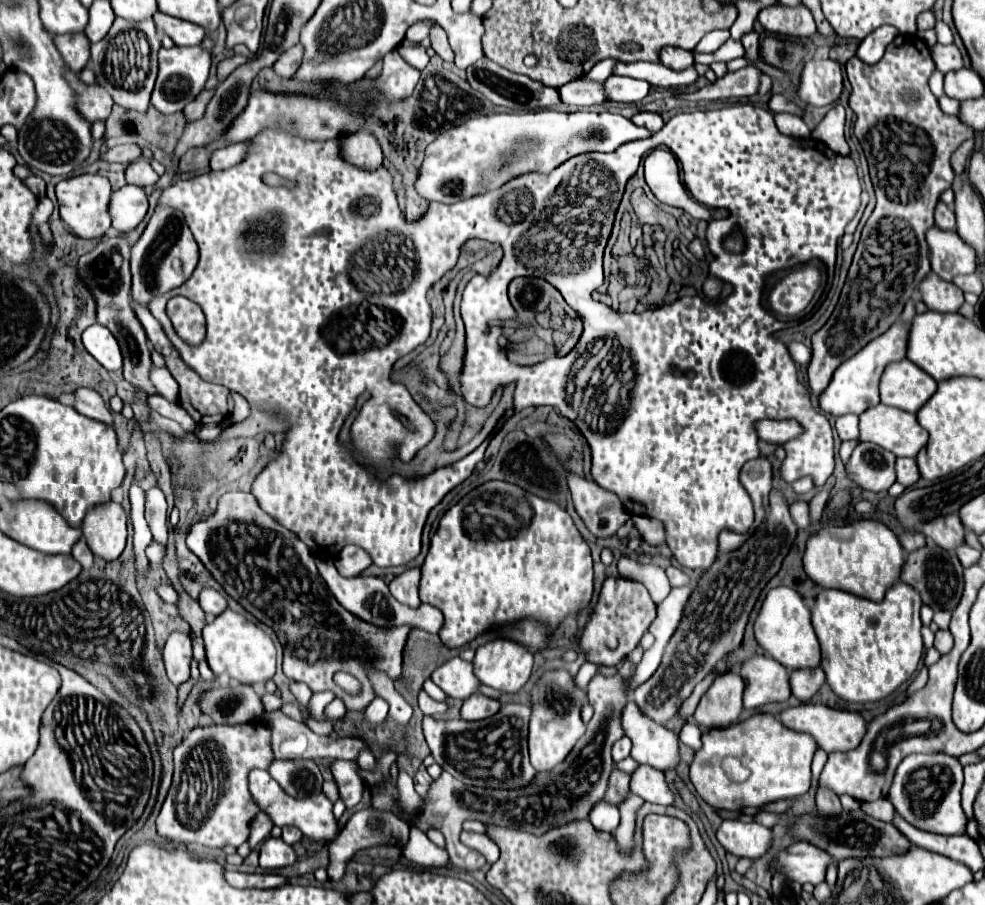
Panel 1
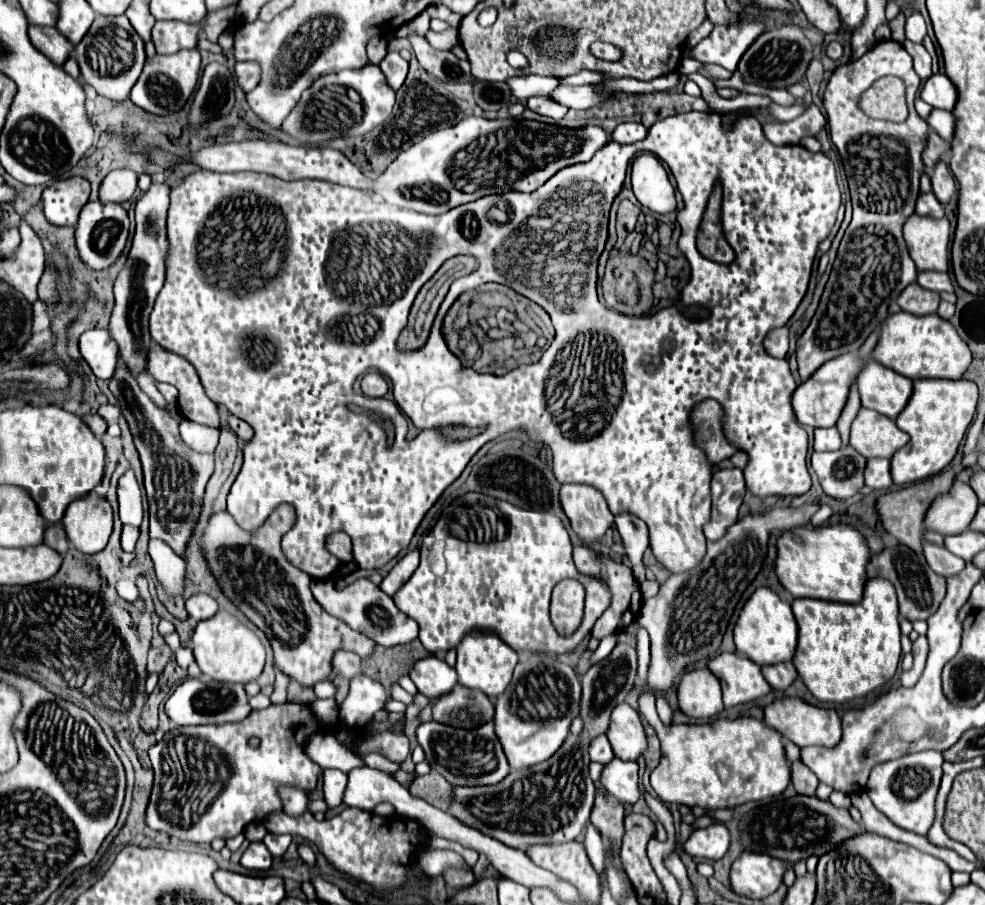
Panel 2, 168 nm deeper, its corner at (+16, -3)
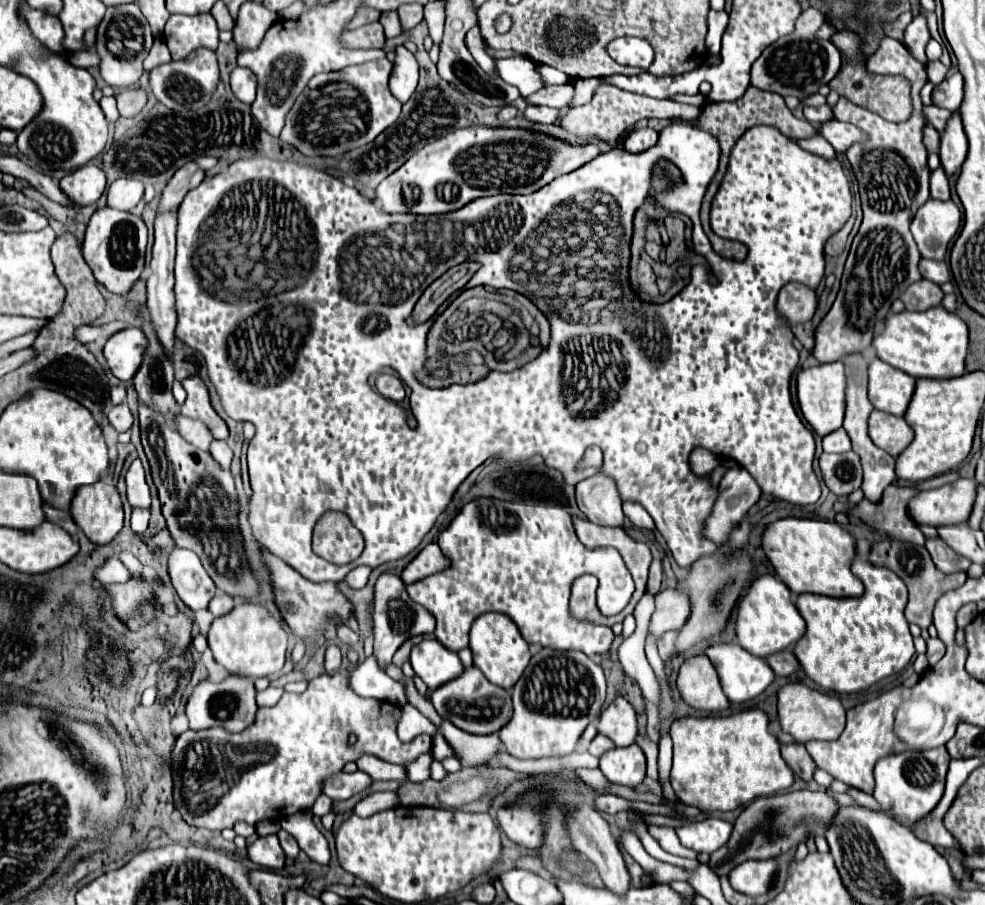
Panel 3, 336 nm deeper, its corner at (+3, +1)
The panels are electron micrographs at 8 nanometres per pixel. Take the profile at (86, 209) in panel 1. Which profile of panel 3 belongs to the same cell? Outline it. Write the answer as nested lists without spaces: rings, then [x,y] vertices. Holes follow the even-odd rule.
[[[85,165],[61,179],[61,189],[77,207],[95,203],[105,189],[105,173],[95,165]]]

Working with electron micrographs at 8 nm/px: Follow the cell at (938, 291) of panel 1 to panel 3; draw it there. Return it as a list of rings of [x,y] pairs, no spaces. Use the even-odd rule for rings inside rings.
[[[919,279],[917,283],[909,285],[901,293],[899,299],[905,303],[905,309],[909,309],[909,311],[925,311],[925,309],[937,307],[941,303],[943,291],[939,289],[937,283],[933,283],[929,279]]]

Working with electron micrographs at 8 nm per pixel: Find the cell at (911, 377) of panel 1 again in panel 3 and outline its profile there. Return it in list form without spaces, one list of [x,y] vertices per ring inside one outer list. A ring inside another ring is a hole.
[[[873,359],[869,365],[869,401],[875,409],[903,417],[915,391],[915,379],[899,369]]]

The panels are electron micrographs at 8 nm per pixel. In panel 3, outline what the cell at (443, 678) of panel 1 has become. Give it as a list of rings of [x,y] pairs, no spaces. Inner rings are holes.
[[[423,639],[417,643],[411,649],[411,665],[431,691],[455,679],[463,671],[457,653],[443,647],[437,639]]]

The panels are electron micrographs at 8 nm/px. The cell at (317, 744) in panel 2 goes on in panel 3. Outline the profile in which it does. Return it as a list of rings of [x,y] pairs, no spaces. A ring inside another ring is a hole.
[[[363,755],[357,759],[359,771],[365,771],[373,781],[407,781],[407,771],[403,765],[385,763],[373,755]]]

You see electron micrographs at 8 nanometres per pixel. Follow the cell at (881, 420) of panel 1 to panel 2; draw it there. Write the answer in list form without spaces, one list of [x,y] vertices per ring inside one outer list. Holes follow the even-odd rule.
[[[860,407],[850,429],[850,445],[866,455],[890,459],[900,447],[904,447],[910,437],[898,429],[898,425],[878,411]]]

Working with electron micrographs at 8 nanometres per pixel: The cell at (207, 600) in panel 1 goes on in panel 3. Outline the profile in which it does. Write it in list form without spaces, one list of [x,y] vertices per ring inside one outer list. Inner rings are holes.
[[[217,593],[211,603],[209,603],[209,611],[215,615],[215,617],[221,617],[225,613],[229,613],[233,609],[233,599],[225,593]]]

